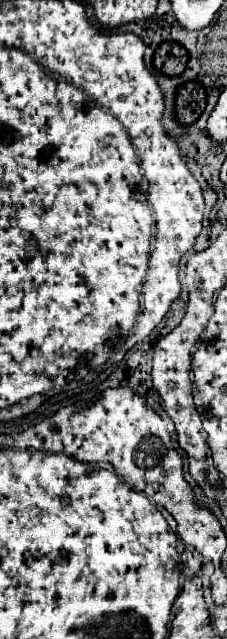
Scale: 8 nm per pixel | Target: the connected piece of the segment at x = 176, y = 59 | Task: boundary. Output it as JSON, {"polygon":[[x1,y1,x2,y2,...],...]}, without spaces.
{"polygon":[[162,42,154,52,154,70,164,76,178,76,184,72,188,52,176,42]]}

